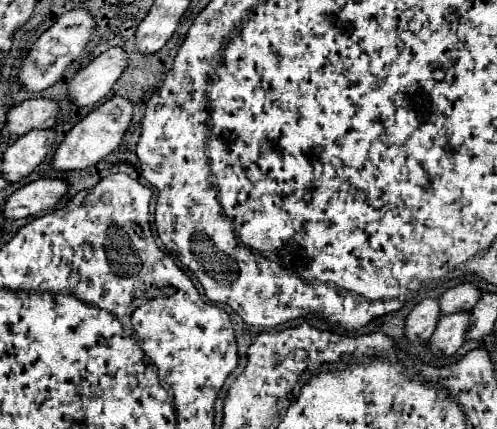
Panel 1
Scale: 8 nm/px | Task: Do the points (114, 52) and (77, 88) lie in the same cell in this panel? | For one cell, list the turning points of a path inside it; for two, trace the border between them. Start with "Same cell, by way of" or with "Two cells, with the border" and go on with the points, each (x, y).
Same cell, by way of (111, 67)

